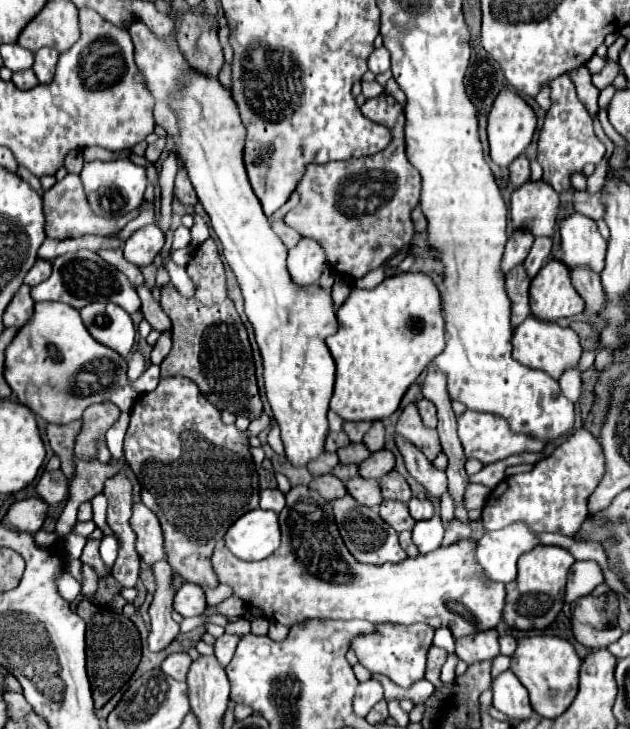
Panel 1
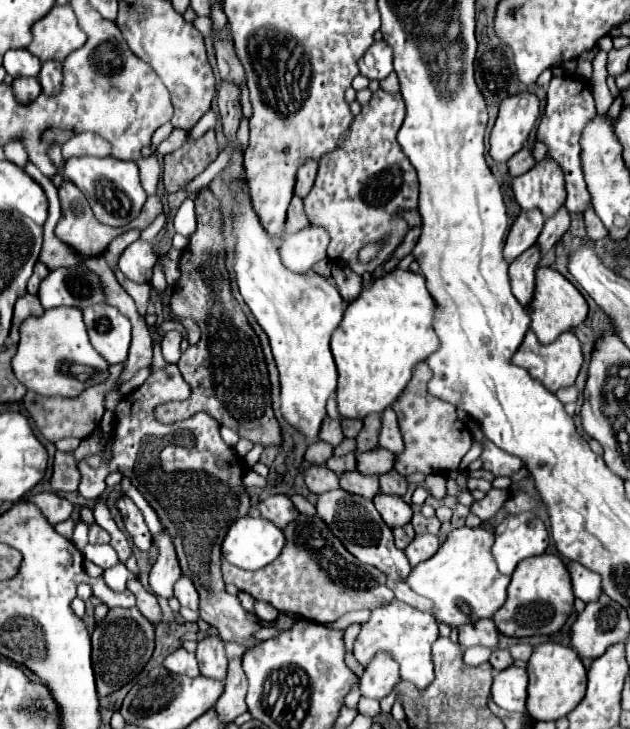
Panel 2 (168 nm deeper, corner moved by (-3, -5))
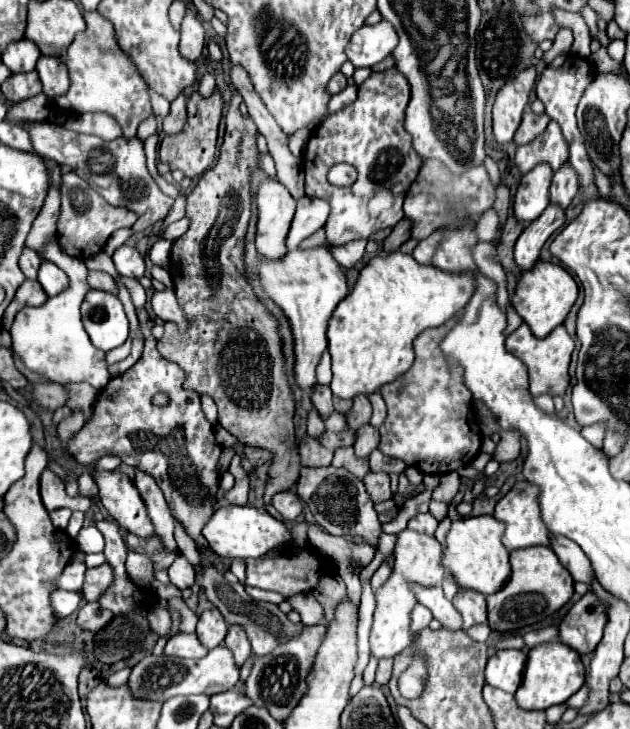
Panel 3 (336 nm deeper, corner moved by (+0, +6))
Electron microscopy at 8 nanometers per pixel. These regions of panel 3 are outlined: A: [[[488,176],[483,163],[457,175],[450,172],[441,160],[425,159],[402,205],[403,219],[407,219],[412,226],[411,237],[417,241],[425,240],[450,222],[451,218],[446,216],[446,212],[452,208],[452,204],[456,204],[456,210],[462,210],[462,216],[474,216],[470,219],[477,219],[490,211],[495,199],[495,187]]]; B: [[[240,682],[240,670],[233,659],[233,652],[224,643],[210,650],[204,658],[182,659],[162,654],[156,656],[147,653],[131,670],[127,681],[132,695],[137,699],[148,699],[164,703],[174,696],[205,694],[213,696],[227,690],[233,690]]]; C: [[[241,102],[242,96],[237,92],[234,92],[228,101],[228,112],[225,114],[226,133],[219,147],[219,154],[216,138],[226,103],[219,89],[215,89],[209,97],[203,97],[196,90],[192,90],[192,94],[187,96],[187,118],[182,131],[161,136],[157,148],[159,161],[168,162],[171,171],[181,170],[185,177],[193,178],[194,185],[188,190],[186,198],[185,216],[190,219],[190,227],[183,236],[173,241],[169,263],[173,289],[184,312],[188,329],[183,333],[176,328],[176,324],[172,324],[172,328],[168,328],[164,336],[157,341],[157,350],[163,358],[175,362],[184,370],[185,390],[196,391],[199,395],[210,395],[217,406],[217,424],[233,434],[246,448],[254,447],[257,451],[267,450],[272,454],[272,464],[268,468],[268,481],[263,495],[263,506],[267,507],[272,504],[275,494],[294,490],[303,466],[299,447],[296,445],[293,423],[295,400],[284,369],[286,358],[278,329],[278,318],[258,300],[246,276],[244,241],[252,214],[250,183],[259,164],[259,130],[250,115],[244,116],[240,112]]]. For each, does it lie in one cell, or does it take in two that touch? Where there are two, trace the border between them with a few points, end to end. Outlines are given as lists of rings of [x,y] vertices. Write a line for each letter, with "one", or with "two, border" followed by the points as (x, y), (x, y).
A: one
B: one
C: two, border (218, 154), (214, 162), (194, 180)

